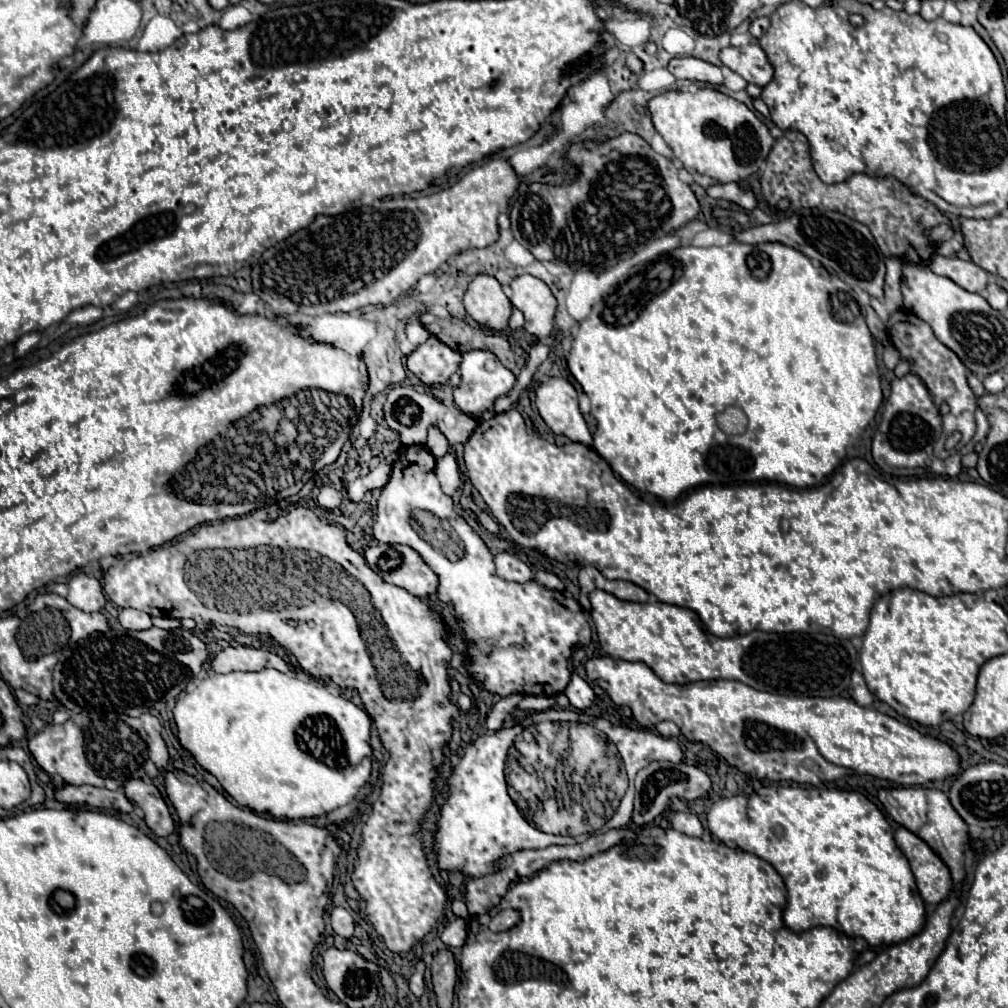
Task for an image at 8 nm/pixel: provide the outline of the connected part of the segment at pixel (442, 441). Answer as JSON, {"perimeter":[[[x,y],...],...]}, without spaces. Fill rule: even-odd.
{"perimeter":[[[438,426],[428,428],[426,446],[434,454],[437,461],[444,457],[450,447]]]}

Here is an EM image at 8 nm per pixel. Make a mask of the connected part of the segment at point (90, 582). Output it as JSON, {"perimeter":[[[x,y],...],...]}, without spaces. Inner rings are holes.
{"perimeter":[[[76,574],[70,578],[66,600],[82,612],[98,612],[106,604],[102,584],[86,574]]]}

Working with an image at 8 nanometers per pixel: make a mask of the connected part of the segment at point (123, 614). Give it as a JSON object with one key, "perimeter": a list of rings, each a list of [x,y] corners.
{"perimeter":[[[122,608],[118,620],[126,630],[146,630],[152,626],[150,616],[146,612],[140,612],[134,608]]]}

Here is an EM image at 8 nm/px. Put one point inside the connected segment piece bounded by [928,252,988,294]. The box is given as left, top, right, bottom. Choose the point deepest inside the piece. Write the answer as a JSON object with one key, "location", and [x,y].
{"location":[972,277]}

